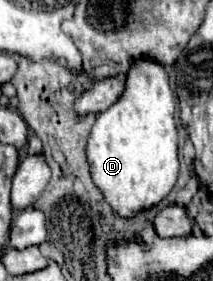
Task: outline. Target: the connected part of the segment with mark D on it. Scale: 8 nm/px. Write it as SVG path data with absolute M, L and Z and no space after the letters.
M140 60L134 62L128 70L126 78L126 90L120 96L116 104L112 104L106 112L100 112L96 118L96 124L90 130L88 144L86 144L86 160L90 164L90 174L94 184L100 188L102 196L106 196L106 202L118 216L136 216L144 210L154 208L160 200L164 200L170 190L174 188L178 180L178 134L176 134L176 122L174 122L176 102L174 94L168 84L168 72L164 66L152 60Z

